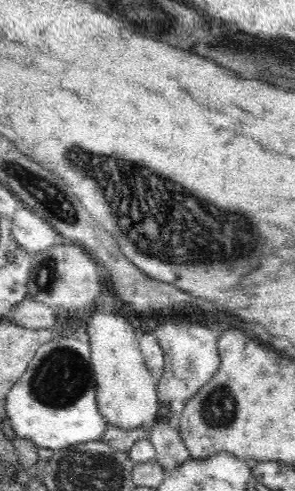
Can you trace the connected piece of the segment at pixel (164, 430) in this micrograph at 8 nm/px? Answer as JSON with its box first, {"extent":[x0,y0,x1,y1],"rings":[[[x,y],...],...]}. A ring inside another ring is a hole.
{"extent":[149,418,191,473],"rings":[[[168,418],[157,419],[149,429],[149,440],[156,449],[157,462],[166,473],[180,468],[180,464],[184,464],[191,456],[180,431],[168,422]]]}

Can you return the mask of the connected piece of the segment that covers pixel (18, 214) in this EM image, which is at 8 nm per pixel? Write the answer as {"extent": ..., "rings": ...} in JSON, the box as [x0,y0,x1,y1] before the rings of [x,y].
{"extent":[12,205,58,254],"rings":[[[23,205],[14,213],[12,234],[28,254],[48,250],[58,238],[58,232],[44,217]]]}

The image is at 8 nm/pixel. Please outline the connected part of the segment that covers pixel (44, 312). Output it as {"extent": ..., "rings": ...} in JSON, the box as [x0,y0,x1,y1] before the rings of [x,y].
{"extent":[4,299,58,330],"rings":[[[34,299],[16,304],[4,320],[16,323],[17,325],[40,330],[40,328],[54,328],[58,324],[58,311],[47,304],[36,302]]]}

